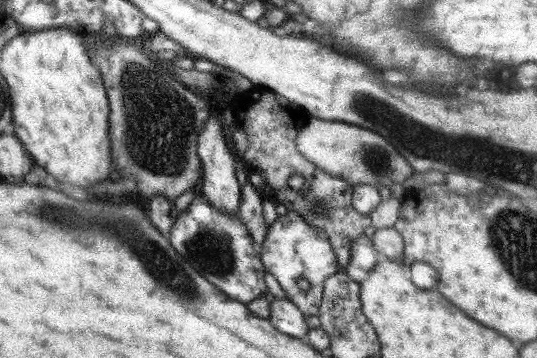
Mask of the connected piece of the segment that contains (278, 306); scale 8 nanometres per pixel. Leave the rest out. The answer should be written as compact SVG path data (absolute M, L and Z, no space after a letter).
M276 298L270 303L270 322L282 334L305 340L309 331L305 317L305 314L287 298Z

